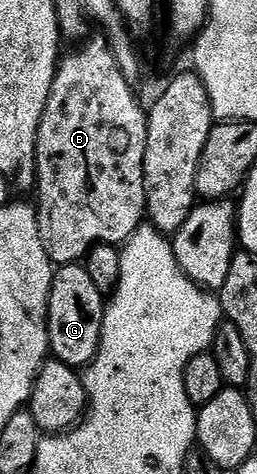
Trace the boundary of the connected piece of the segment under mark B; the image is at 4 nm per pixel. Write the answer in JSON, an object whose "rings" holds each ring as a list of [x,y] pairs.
{"rings":[[[93,38],[57,63],[53,91],[37,133],[37,223],[43,248],[54,267],[80,263],[95,246],[116,246],[129,241],[146,217],[144,150],[147,148],[146,111],[133,95],[130,79],[123,76],[110,43]]]}

